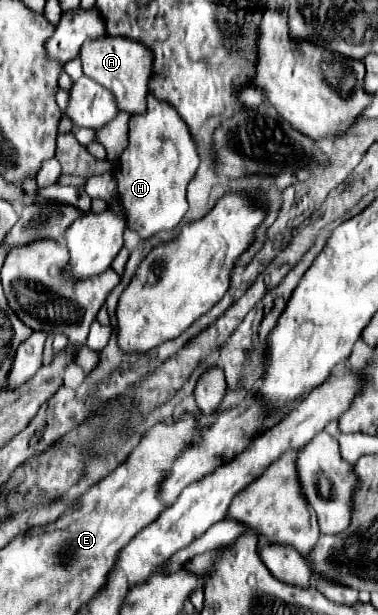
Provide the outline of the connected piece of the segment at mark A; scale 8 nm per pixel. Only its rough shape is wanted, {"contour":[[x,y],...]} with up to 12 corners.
{"contour":[[124,36],[86,40],[84,74],[118,108],[146,112],[150,52]]}

